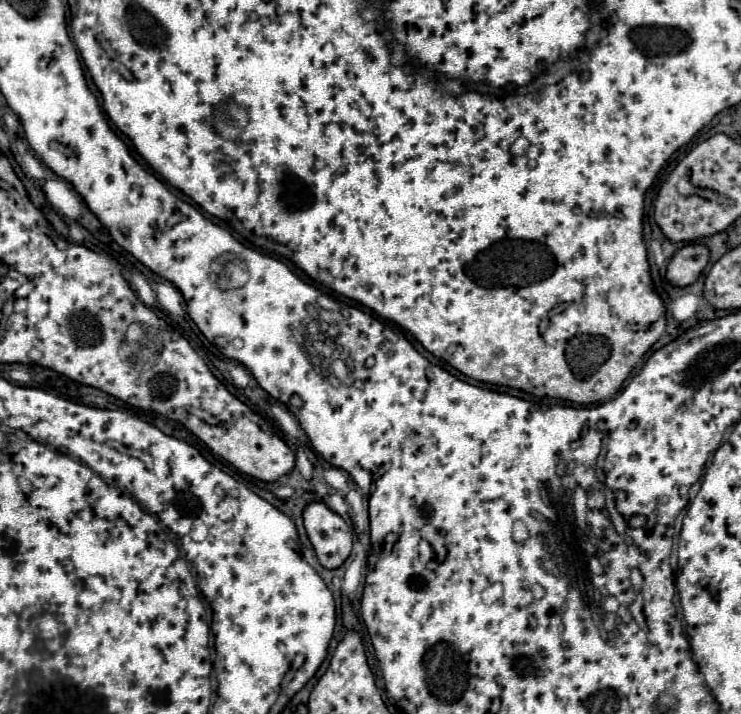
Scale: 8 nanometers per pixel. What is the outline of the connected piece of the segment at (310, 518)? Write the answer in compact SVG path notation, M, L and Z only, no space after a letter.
M310 503L304 507L304 527L322 567L336 569L346 561L352 550L354 534L352 528L346 525L346 521L338 513L330 511L324 503Z

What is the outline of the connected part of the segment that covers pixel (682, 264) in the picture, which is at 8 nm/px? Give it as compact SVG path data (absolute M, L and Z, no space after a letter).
M690 243L684 245L672 259L668 265L668 281L676 287L686 287L690 283L694 283L702 269L708 265L710 259L710 249L700 245L700 243Z

